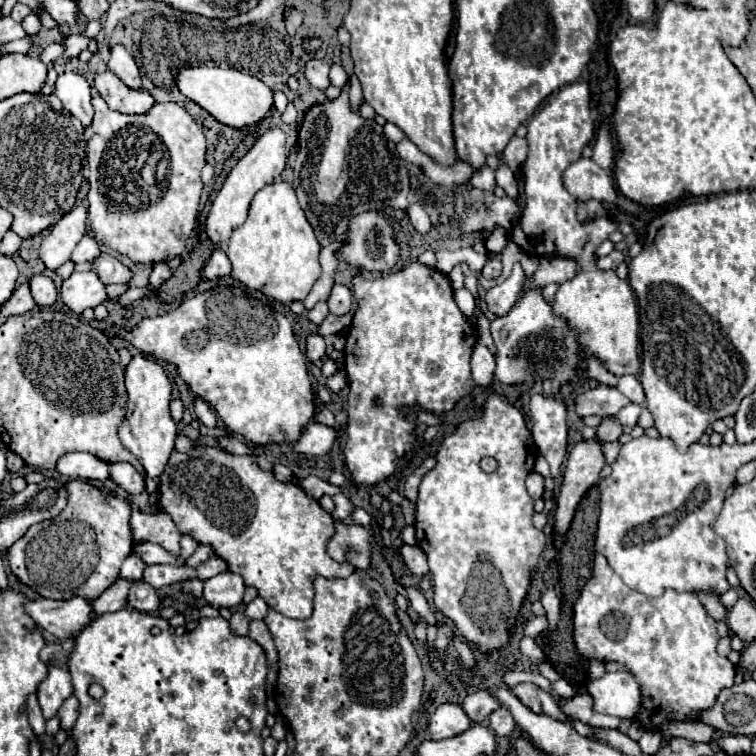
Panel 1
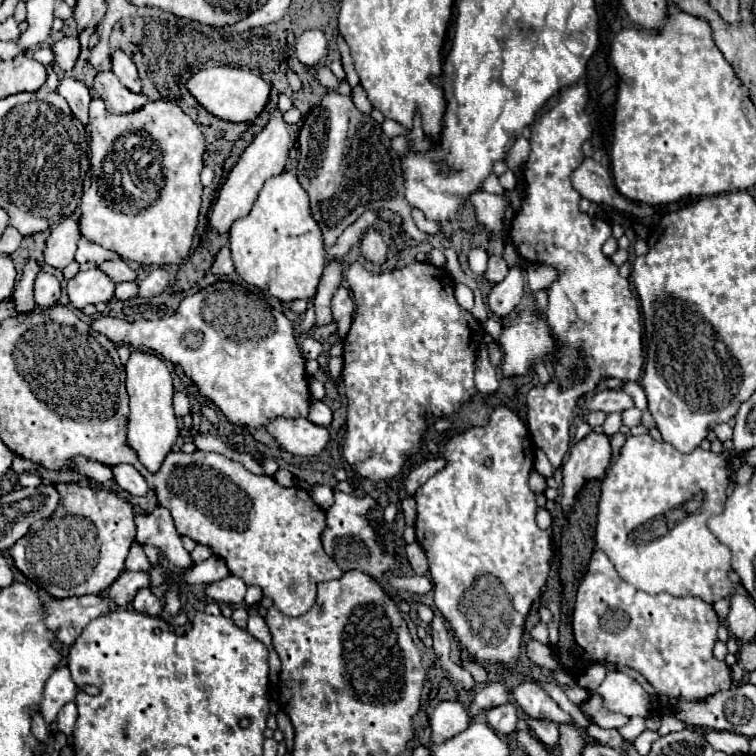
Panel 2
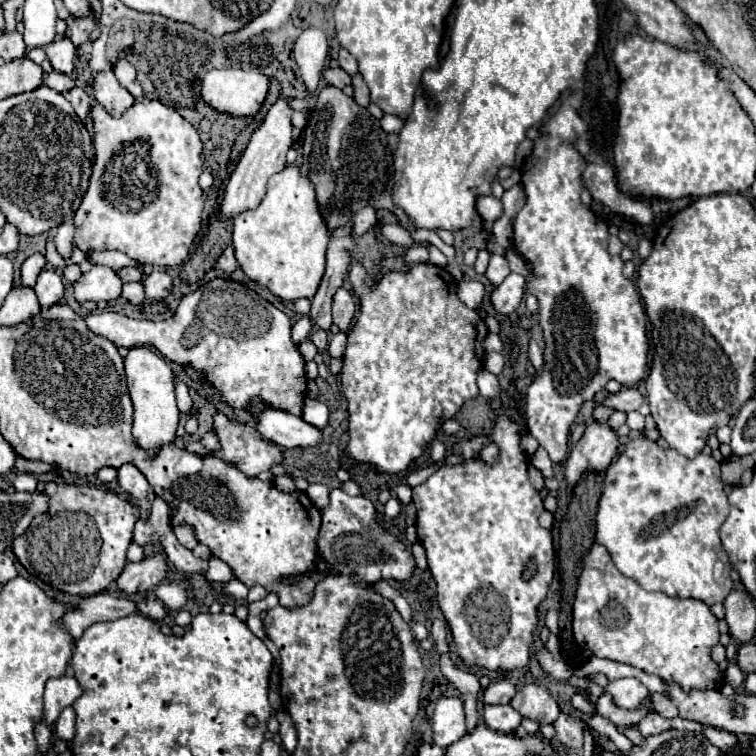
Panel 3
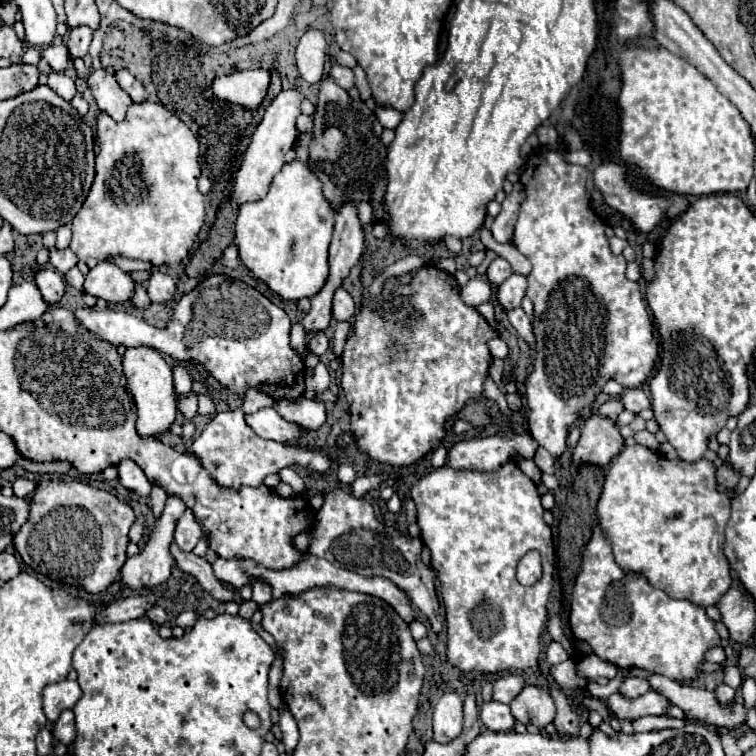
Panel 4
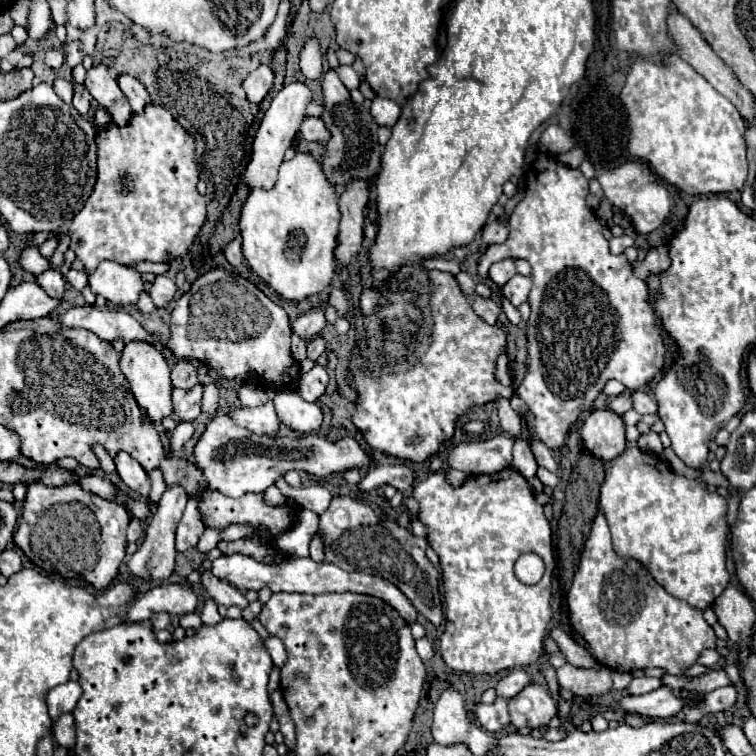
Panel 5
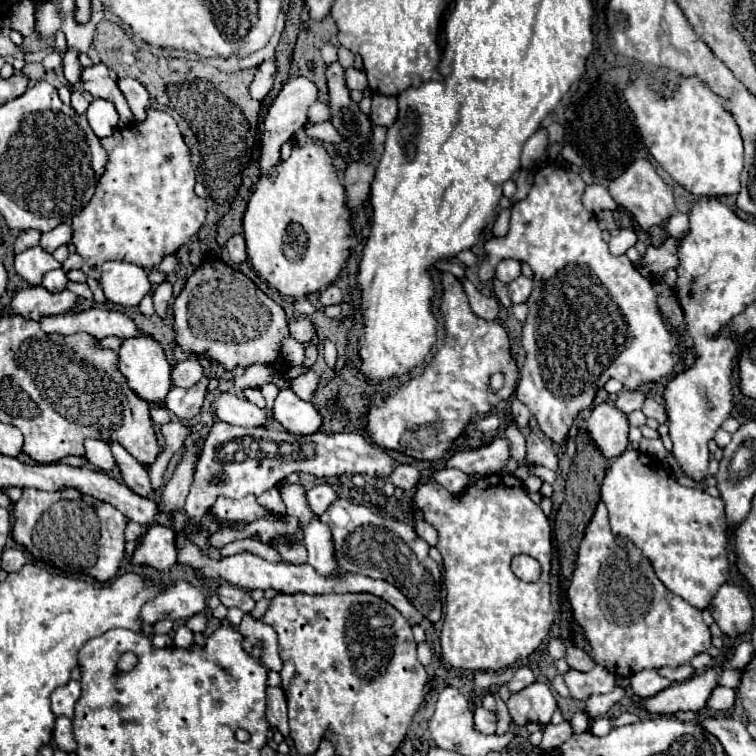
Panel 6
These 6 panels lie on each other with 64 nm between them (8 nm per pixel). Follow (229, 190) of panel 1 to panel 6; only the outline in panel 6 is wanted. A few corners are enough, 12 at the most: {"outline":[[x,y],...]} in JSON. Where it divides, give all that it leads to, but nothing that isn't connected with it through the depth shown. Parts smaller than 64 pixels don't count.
{"outline":[[310,78],[284,84],[264,118],[260,172],[274,176],[280,146],[308,122]]}

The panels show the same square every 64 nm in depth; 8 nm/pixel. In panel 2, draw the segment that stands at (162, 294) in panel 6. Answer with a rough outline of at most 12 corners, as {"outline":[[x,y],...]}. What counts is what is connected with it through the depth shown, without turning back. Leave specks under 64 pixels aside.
{"outline":[[164,268],[152,270],[140,282],[140,298],[160,296],[170,276]]}

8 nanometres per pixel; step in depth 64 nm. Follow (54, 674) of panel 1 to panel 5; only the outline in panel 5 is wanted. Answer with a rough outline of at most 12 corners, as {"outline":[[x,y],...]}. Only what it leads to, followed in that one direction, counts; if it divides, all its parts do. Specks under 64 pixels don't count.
{"outline":[[78,682],[52,688],[46,696],[52,720],[72,712],[82,688]]}

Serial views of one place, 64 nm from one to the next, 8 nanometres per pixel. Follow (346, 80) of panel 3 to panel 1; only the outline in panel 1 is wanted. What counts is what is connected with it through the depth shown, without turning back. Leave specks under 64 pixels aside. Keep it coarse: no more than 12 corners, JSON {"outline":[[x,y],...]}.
{"outline":[[310,58],[306,78],[314,88],[330,86],[328,62]]}

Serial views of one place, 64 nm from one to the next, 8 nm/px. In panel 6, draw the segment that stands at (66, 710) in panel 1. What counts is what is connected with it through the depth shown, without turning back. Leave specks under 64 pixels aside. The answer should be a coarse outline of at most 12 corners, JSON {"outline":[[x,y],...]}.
{"outline":[[56,718],[54,742],[64,752],[74,752],[72,720]]}

